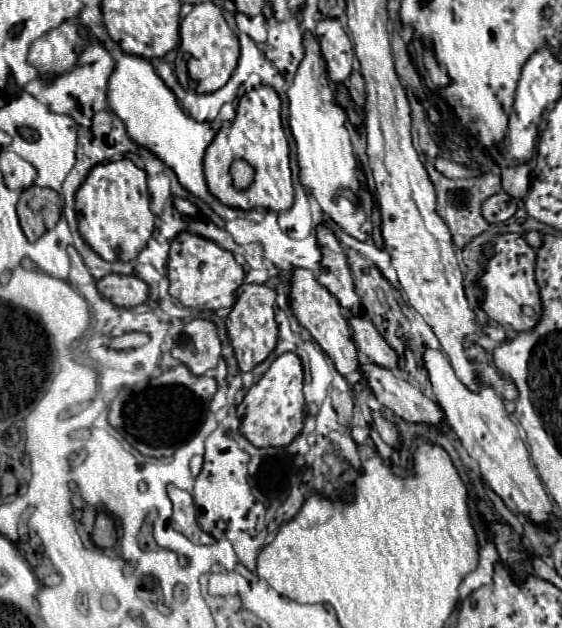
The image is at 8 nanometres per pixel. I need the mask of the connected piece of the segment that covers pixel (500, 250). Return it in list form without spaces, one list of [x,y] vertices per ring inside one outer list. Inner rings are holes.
[[[501,234],[495,236],[495,256],[487,262],[485,274],[479,278],[479,284],[485,290],[483,310],[491,322],[503,326],[509,334],[533,330],[541,320],[541,294],[535,282],[535,258],[537,252],[525,242],[519,234]]]

